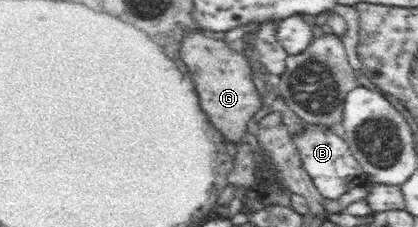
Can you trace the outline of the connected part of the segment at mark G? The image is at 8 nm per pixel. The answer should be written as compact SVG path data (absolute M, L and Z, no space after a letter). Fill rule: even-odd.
M201 31L190 32L180 45L180 56L192 72L192 81L196 84L196 92L200 96L200 106L210 122L224 138L235 146L244 141L248 122L263 106L260 97L262 88L254 72L250 70L250 62L243 52L236 52L224 42L206 38ZM200 50L200 52L198 52ZM232 52L232 54L230 54Z

